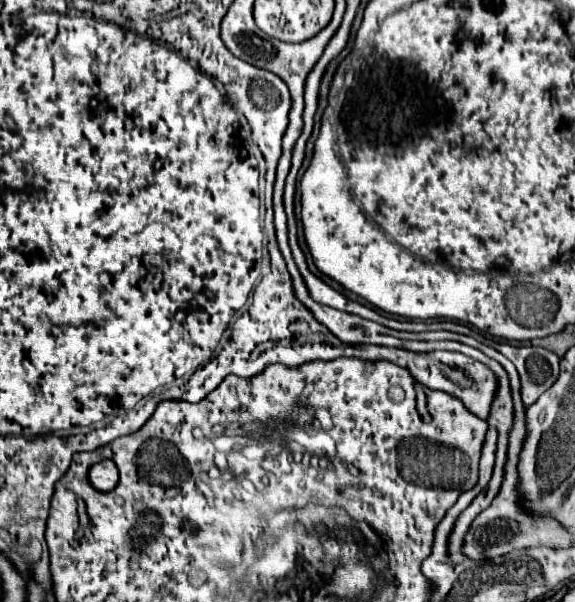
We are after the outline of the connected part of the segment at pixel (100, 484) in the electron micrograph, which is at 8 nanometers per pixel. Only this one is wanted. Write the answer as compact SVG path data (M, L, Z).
M100 461L90 469L90 483L98 491L110 491L118 483L118 469L110 461Z

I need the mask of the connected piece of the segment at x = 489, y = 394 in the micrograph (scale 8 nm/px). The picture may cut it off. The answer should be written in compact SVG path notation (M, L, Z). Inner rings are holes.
M436 351L436 353L432 353L432 357L438 361L438 363L442 363L442 365L446 365L446 373L448 373L448 377L452 379L452 381L456 381L456 383L448 383L448 379L444 379L444 371L438 371L440 373L440 377L434 373L432 377L424 377L424 371L412 371L416 377L420 377L420 379L430 379L430 381L440 381L440 383L426 383L426 387L430 387L430 389L438 389L438 391L458 391L458 393L450 393L450 395L454 395L454 397L458 397L466 407L468 407L468 411L470 413L474 413L476 417L480 417L480 419L488 419L488 415L490 415L490 409L492 409L492 403L494 403L494 395L496 395L496 375L494 375L494 371L490 371L490 367L486 367L484 363L478 363L478 361L474 361L474 359L464 359L464 355L462 353L448 353L448 351ZM452 369L462 369L464 373L466 373L466 381L464 381L464 375L460 375L460 371L452 371Z

